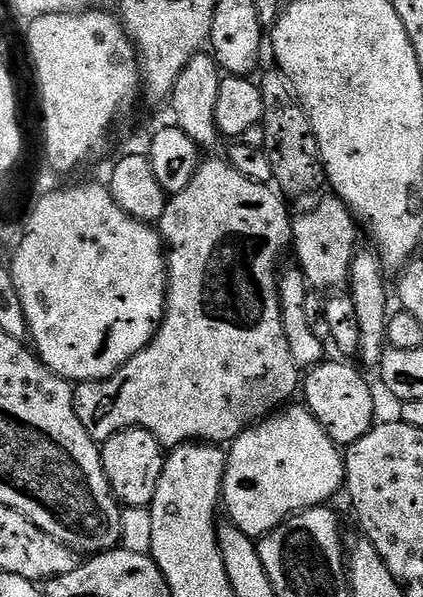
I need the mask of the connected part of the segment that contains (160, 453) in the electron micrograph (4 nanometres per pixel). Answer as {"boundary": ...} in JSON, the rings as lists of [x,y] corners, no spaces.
{"boundary":[[[128,427],[100,444],[103,473],[111,485],[113,495],[122,508],[141,507],[147,509],[159,489],[159,477],[163,477],[166,448],[157,438],[142,427]]]}

